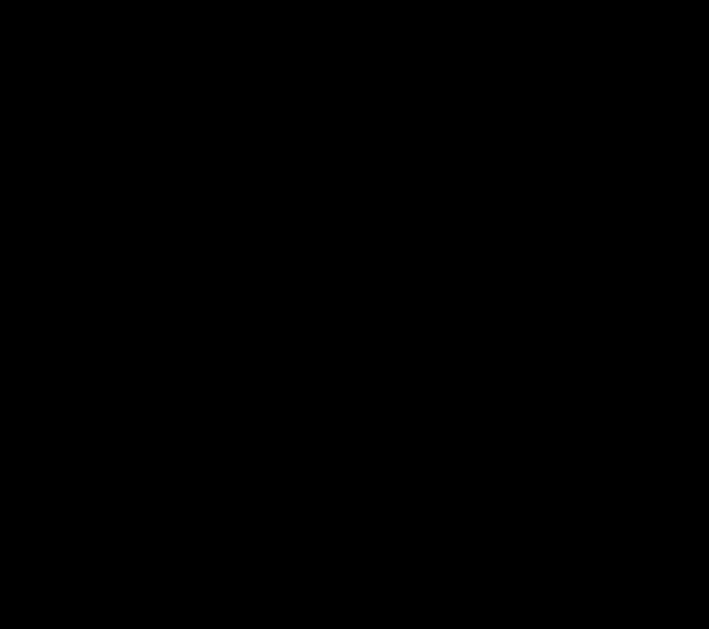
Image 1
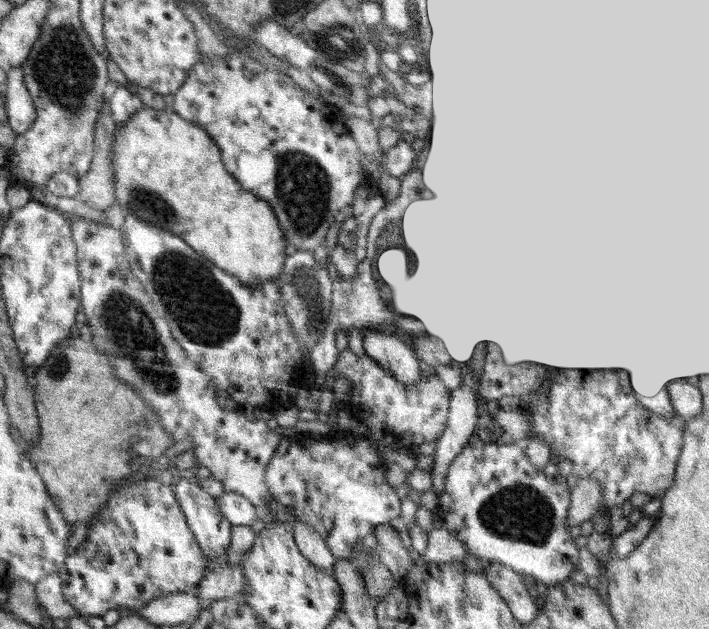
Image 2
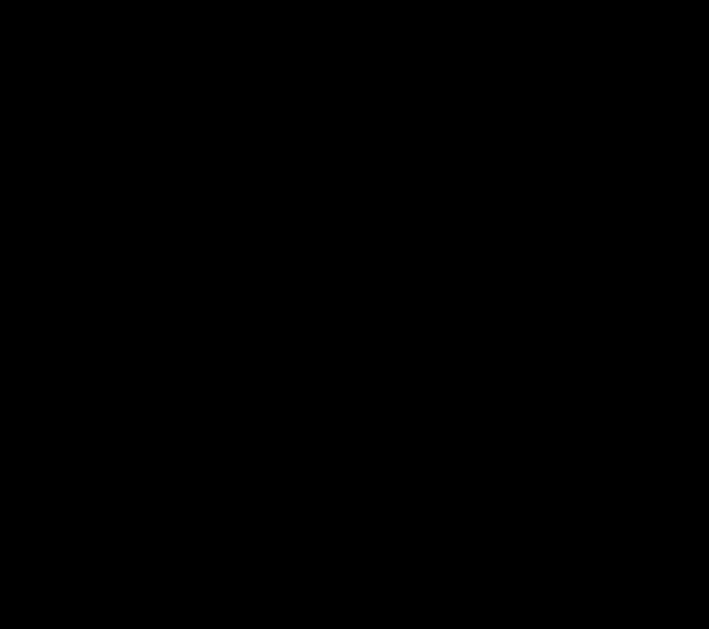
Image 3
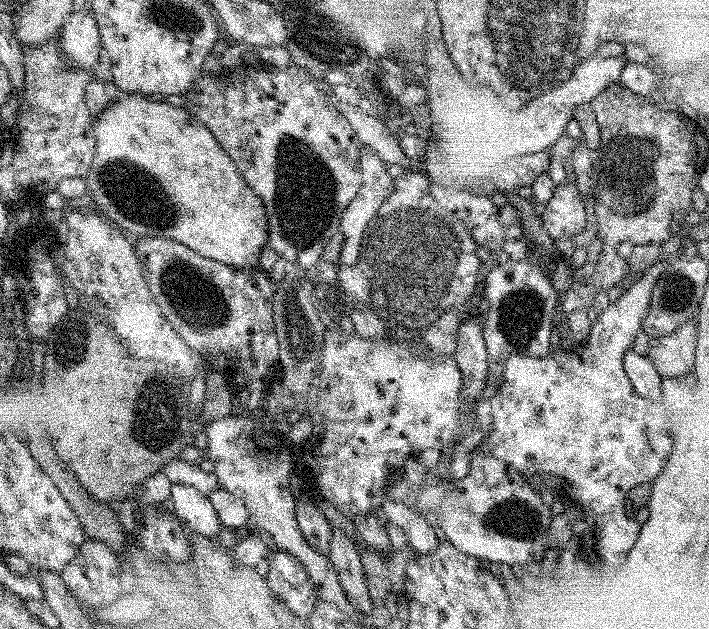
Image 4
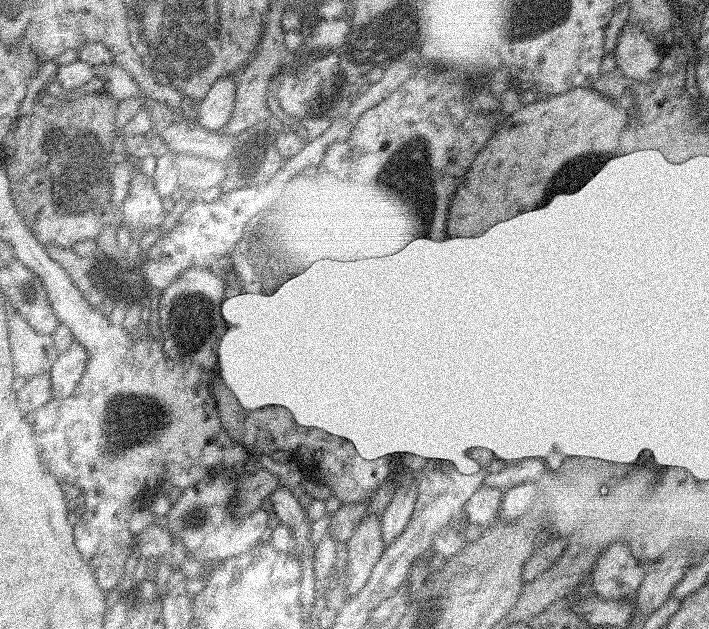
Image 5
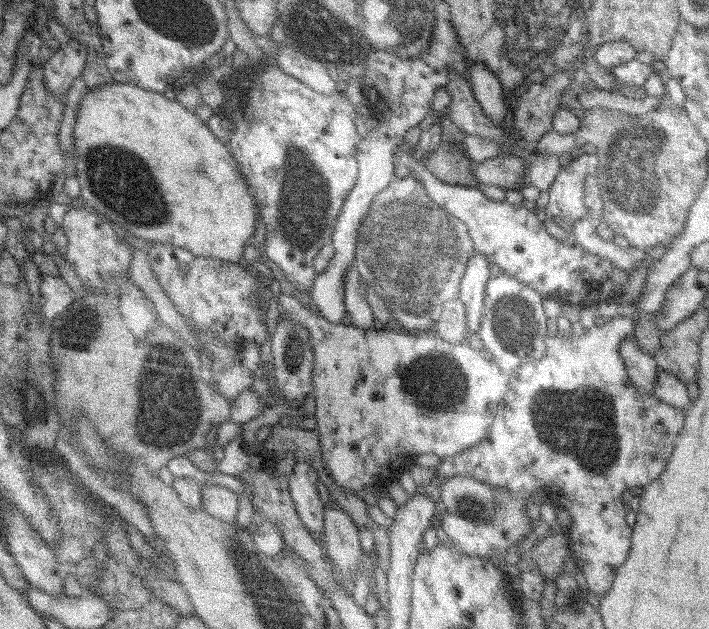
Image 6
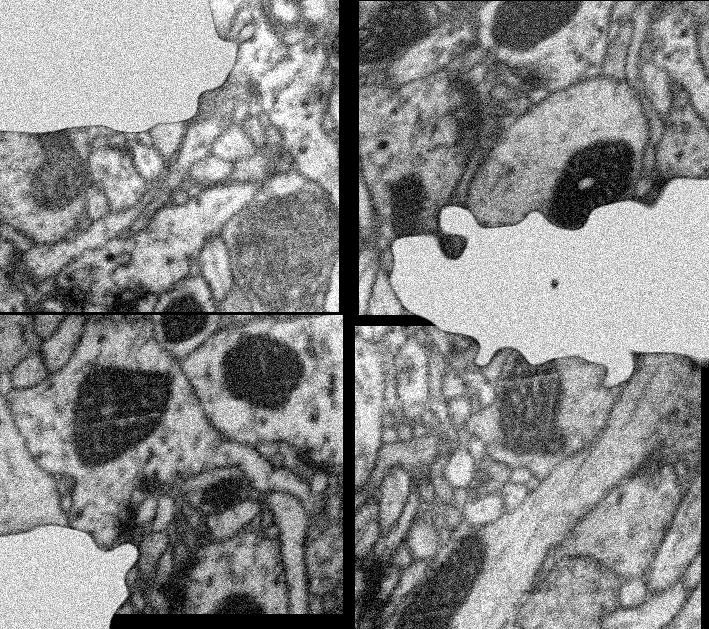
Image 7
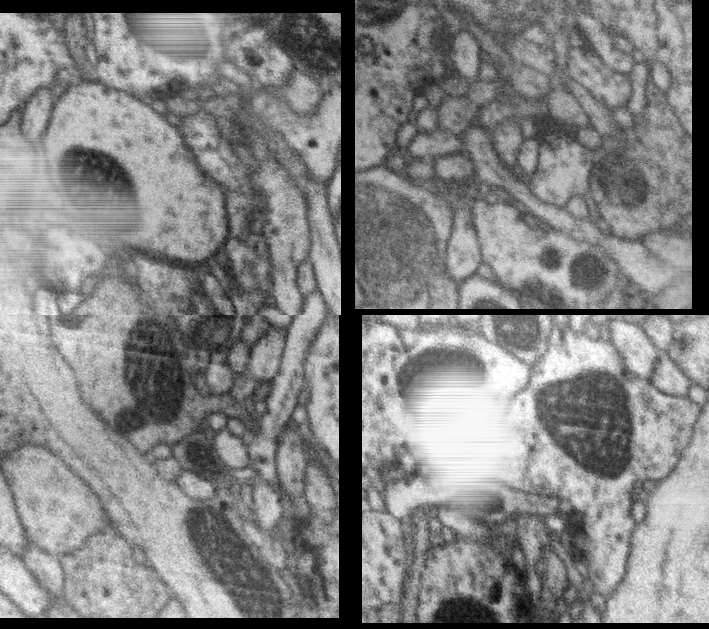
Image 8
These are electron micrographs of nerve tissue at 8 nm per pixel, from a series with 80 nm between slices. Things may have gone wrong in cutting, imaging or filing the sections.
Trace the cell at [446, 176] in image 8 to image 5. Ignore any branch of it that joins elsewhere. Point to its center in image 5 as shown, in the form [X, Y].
[197, 174]

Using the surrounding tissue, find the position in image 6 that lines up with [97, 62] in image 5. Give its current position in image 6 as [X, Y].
[611, 62]

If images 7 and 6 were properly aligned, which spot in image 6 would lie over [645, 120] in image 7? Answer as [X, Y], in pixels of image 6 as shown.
[67, 120]

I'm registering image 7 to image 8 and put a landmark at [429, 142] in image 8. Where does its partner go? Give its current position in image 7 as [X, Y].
[246, 145]

